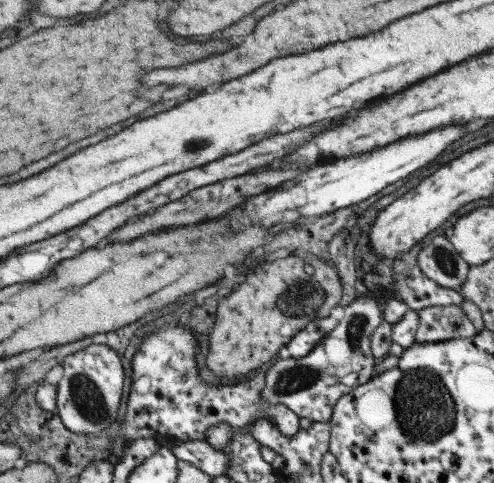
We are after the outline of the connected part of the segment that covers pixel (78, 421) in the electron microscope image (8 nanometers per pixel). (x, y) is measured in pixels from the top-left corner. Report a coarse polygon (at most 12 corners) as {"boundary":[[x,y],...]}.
{"boundary":[[106,345],[66,355],[56,415],[89,434],[116,421],[119,355]]}

